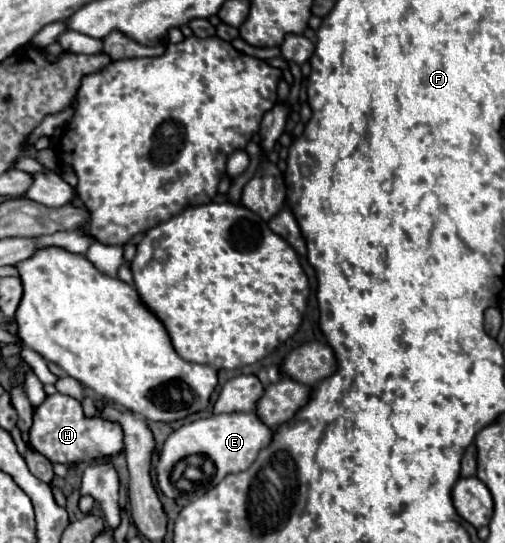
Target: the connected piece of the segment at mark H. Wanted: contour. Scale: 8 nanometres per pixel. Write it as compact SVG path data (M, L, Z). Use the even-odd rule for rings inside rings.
M59 392L47 396L43 404L33 410L29 438L33 448L51 464L79 464L109 458L123 450L121 428L117 424L104 420L100 415L97 415L97 418L85 418L83 408L75 398L69 398Z

